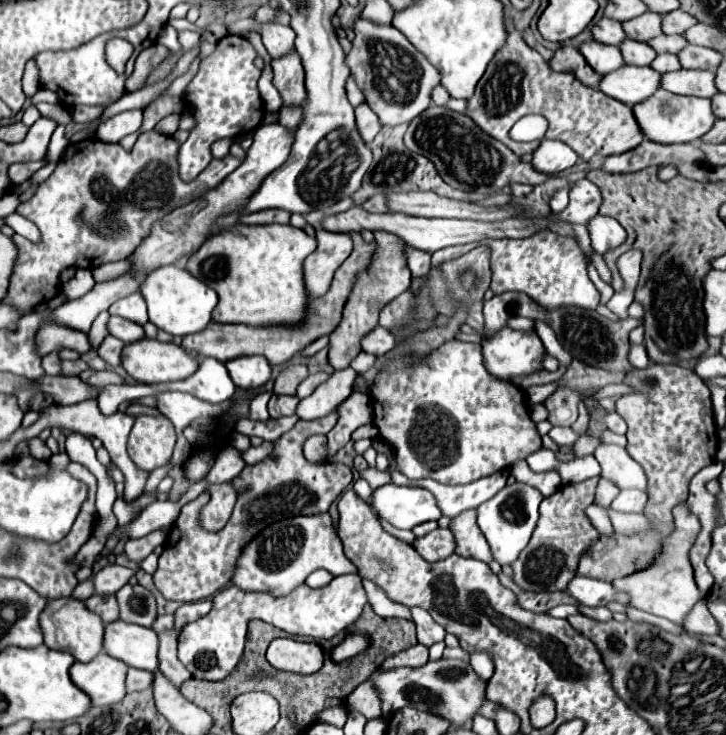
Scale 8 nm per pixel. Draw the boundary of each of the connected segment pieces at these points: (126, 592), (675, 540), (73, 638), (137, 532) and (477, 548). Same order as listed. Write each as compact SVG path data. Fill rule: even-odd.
M123 585L117 593L119 619L127 623L137 623L141 627L151 627L157 619L155 597L141 585Z
M681 503L673 509L673 517L675 517L675 531L671 533L671 537L667 537L661 543L661 551L655 557L655 561L651 561L651 565L647 565L641 571L615 579L613 585L619 591L625 591L629 595L631 607L665 617L665 619L681 625L683 619L687 617L687 613L691 611L691 607L703 597L703 593L695 585L693 569L689 567L689 549L695 543L695 537L697 537L701 525L699 525L699 519L687 509L685 503Z
M67 597L65 599L49 599L45 609L41 611L39 625L41 625L41 631L43 631L43 643L49 649L67 651L81 663L91 661L103 649L103 627L105 625L103 625L101 617L91 613L85 607L83 601L77 601L73 597L69 597L69 599Z
M193 483L177 501L153 501L149 503L143 511L141 511L139 517L125 525L125 527L117 527L113 535L119 535L121 539L125 535L129 535L131 539L137 539L137 537L145 537L147 533L155 531L155 529L163 529L163 527L169 527L175 523L175 519L179 517L179 511L185 503L189 503L191 499L195 499L201 491L205 491L205 483Z
M473 509L463 511L461 515L453 517L449 529L455 535L455 543L457 543L455 553L457 555L475 557L475 559L481 559L485 563L489 563L493 559L489 553L489 545L483 537L481 529L477 527L477 513Z

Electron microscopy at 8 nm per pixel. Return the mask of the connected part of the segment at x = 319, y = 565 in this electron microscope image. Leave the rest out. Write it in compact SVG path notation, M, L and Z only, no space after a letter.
M329 513L289 517L267 527L243 551L233 575L233 585L245 591L267 591L281 597L301 585L307 575L317 569L327 569L331 575L357 573L355 565L343 553L341 539L333 529Z

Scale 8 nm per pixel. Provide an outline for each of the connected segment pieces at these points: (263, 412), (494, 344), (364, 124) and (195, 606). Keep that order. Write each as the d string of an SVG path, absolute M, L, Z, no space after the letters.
M265 391L265 393L259 393L251 405L249 405L249 415L247 419L253 419L253 421L267 421L269 419L269 413L267 413L267 401L269 401L271 393Z
M509 327L499 329L493 337L481 341L483 347L483 365L489 371L489 375L501 379L501 381L513 381L515 377L531 375L535 371L543 369L543 359L547 355L541 339L535 331L515 331Z
M365 103L357 105L355 107L355 117L357 117L357 127L359 127L359 133L361 137L371 143L375 139L375 135L381 131L381 123L379 123L379 117L371 111L371 107L367 107Z
M209 599L197 601L197 603L183 603L183 605L175 611L175 625L173 625L173 629L177 631L177 637L179 637L181 629L183 629L187 623L205 617L209 611L211 611L211 601L209 601Z

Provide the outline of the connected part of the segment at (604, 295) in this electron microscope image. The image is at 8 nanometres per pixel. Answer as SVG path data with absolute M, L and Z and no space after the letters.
M589 263L589 277L591 277L591 281L595 283L595 287L599 289L599 293L601 293L601 305L605 305L609 299L611 299L611 295L615 293L613 291L613 287L609 285L609 283L605 283L601 277L599 277L599 273L597 273L597 269Z

